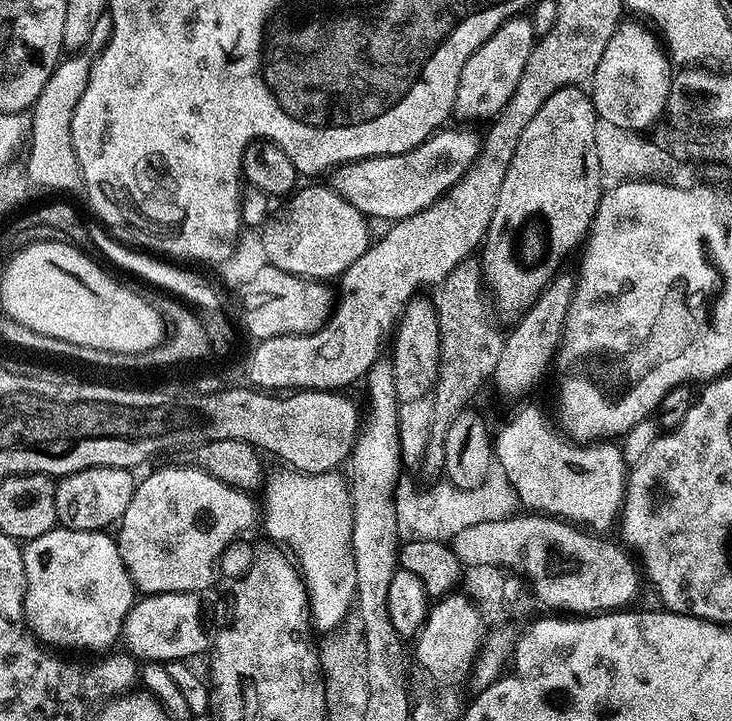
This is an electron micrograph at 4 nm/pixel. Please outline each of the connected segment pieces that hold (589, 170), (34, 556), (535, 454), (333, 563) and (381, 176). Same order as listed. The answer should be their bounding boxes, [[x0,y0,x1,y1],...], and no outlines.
[[478,86,602,312],[23,526,138,654],[495,412,626,532],[262,470,356,634],[330,126,480,222]]

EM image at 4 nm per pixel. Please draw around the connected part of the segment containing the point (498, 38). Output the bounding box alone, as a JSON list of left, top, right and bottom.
[455,14,538,121]

